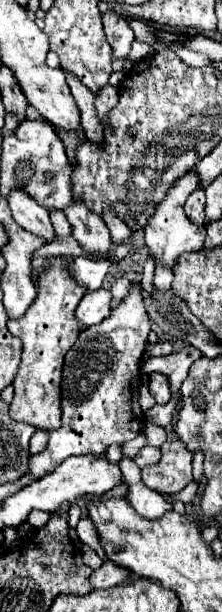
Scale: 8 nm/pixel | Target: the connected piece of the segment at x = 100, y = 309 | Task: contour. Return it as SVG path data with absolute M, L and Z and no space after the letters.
M99 288L95 292L87 292L83 296L83 300L79 302L77 310L75 310L75 316L77 316L79 324L83 328L99 324L103 318L109 316L109 310L111 310L109 302L111 302L111 292L109 290Z

